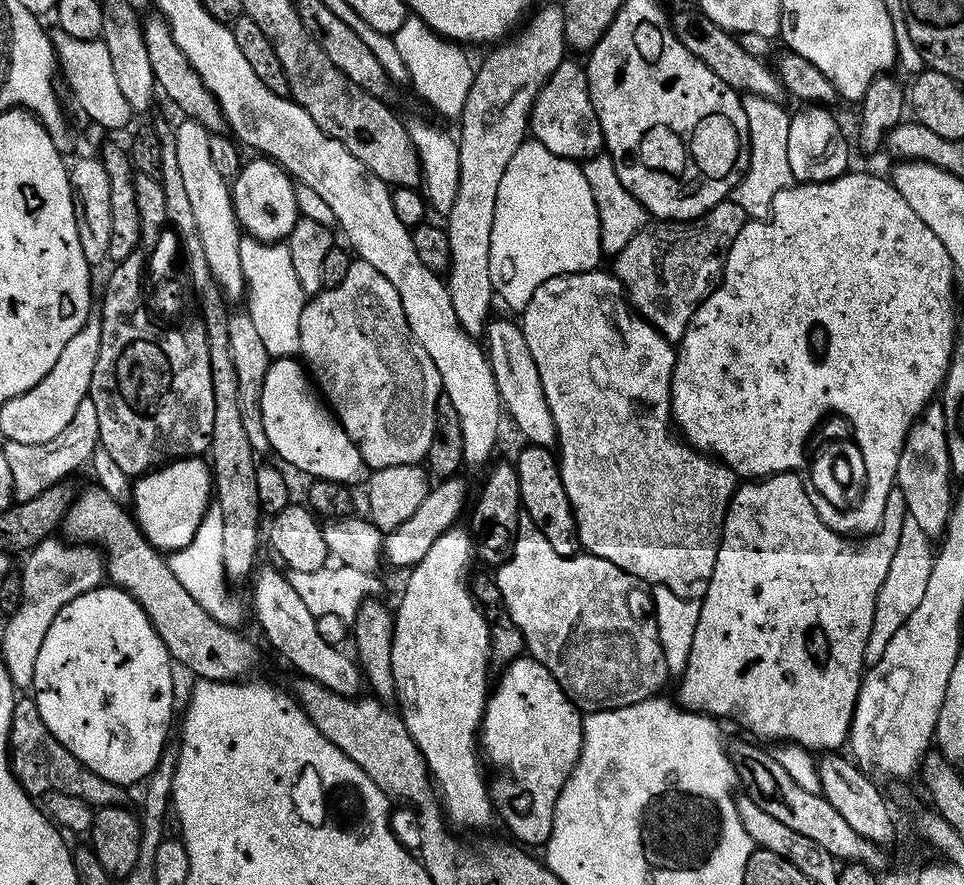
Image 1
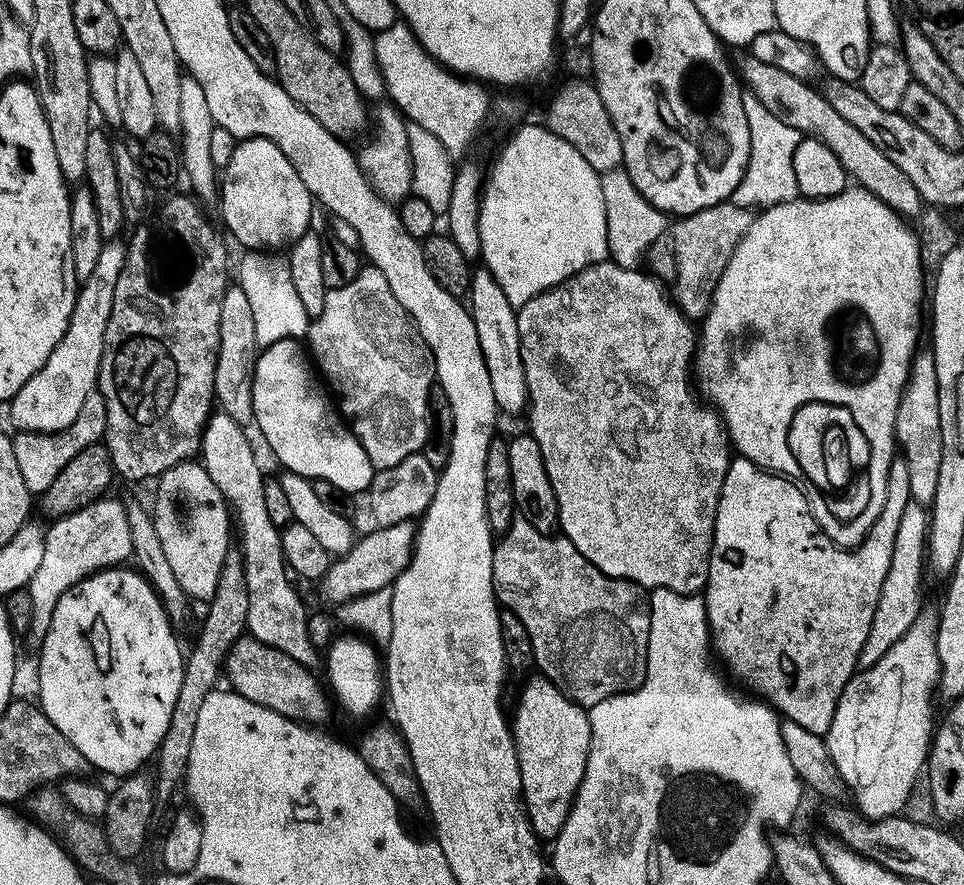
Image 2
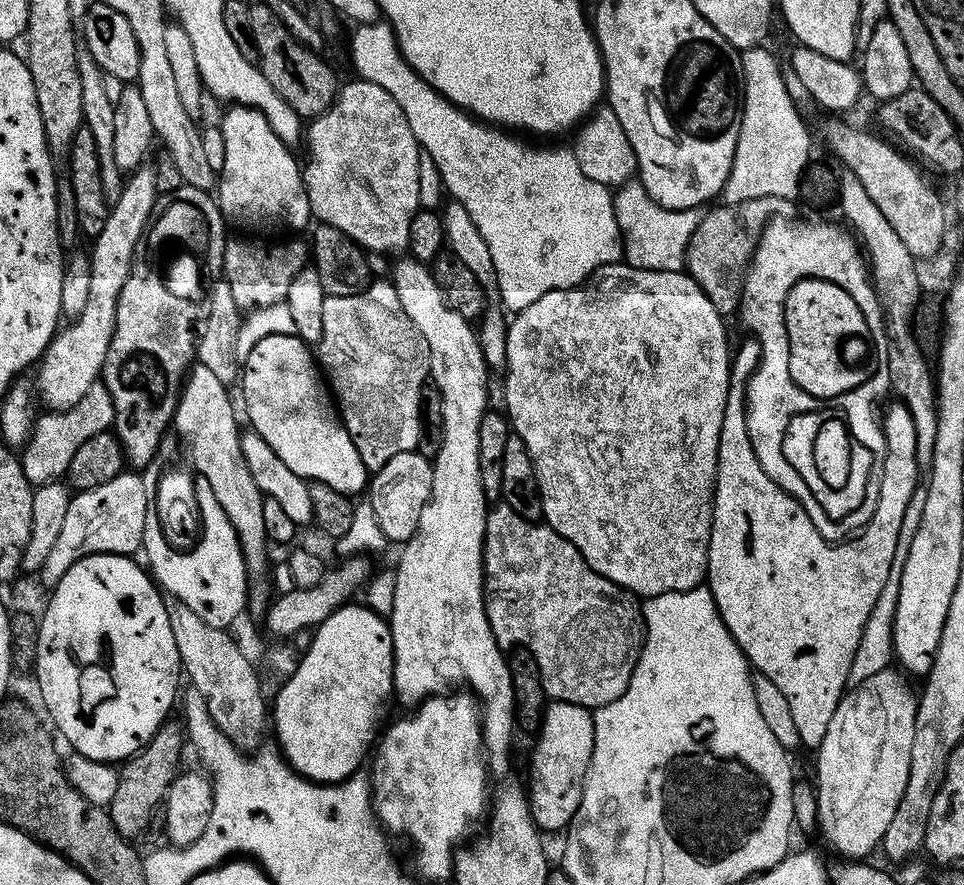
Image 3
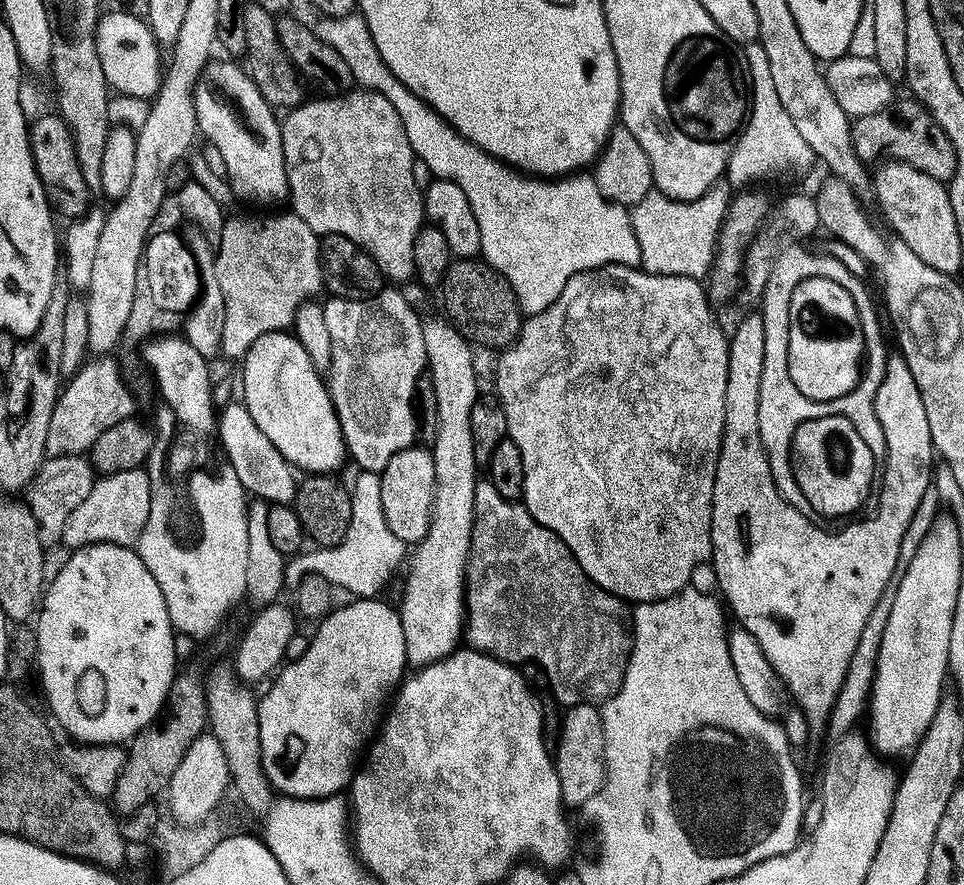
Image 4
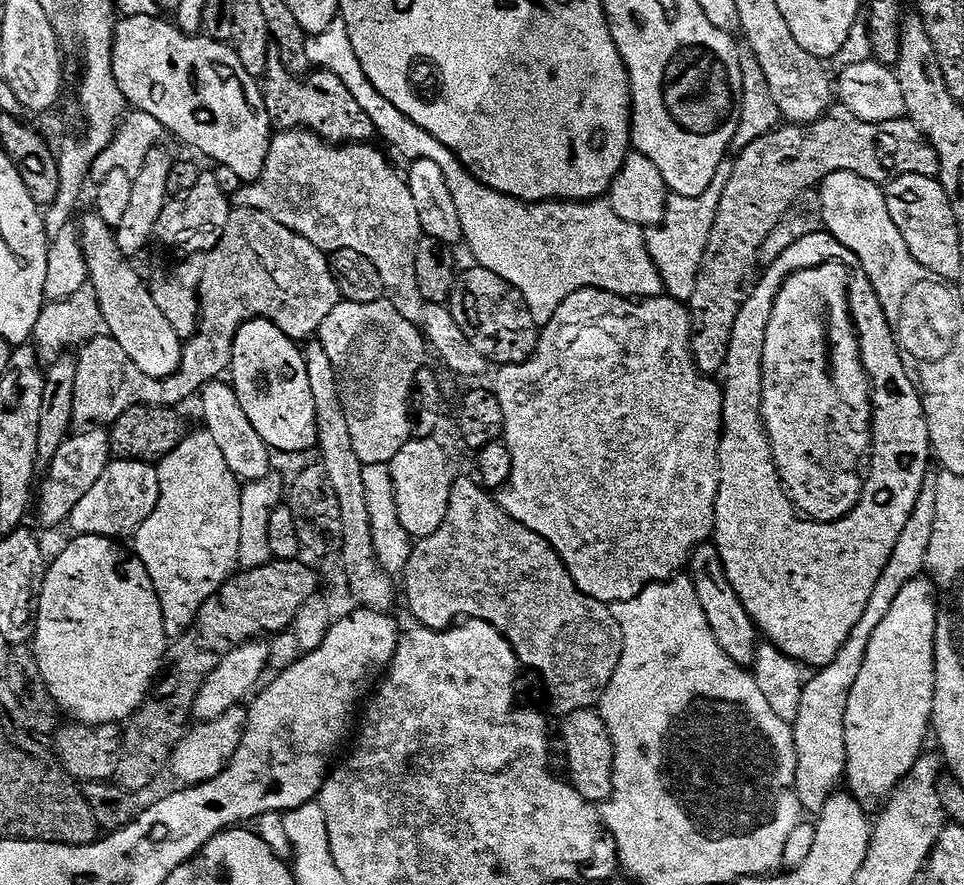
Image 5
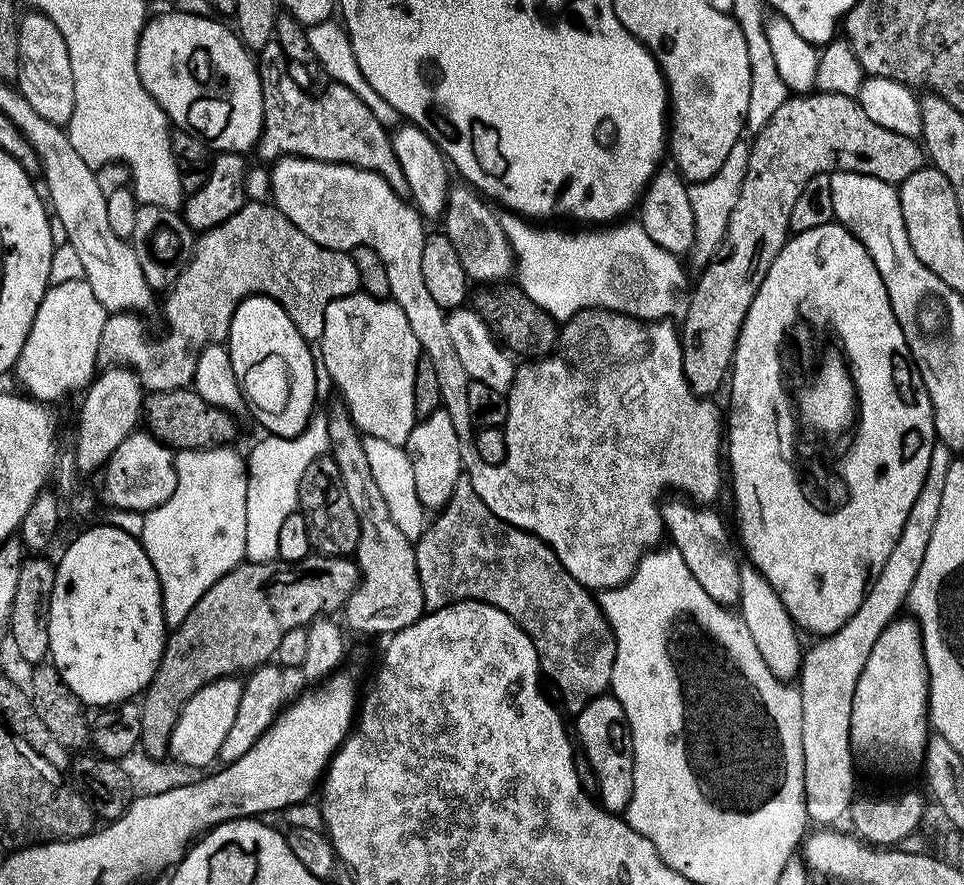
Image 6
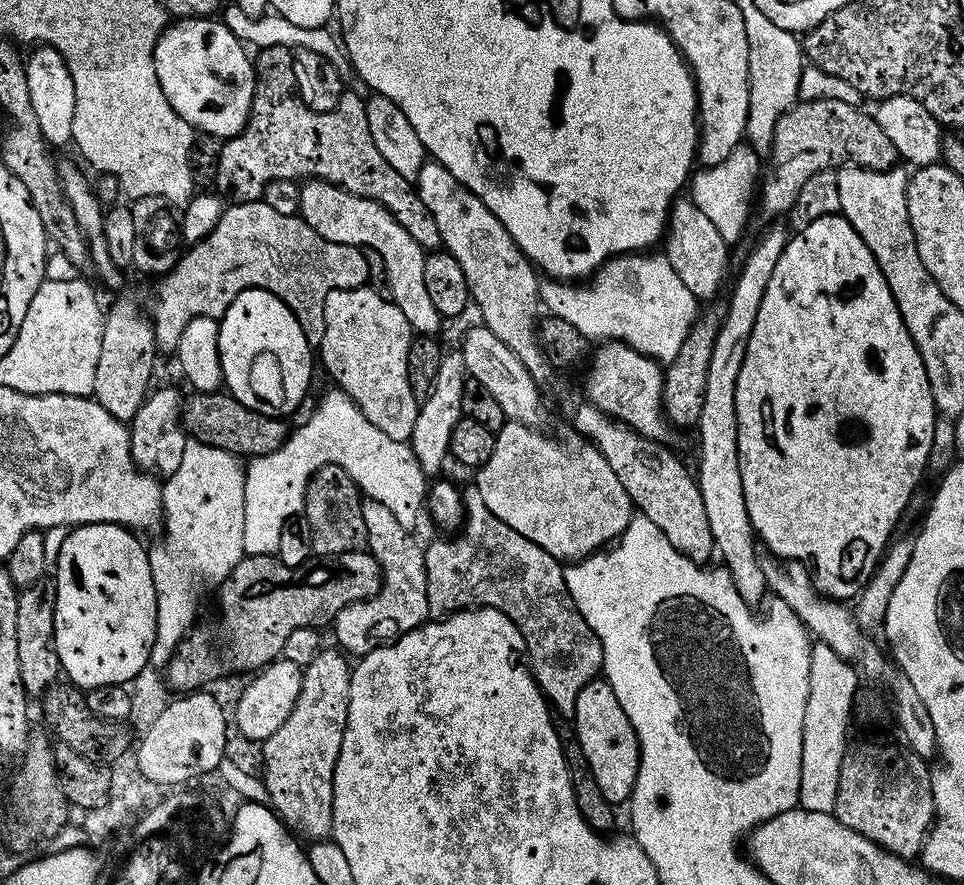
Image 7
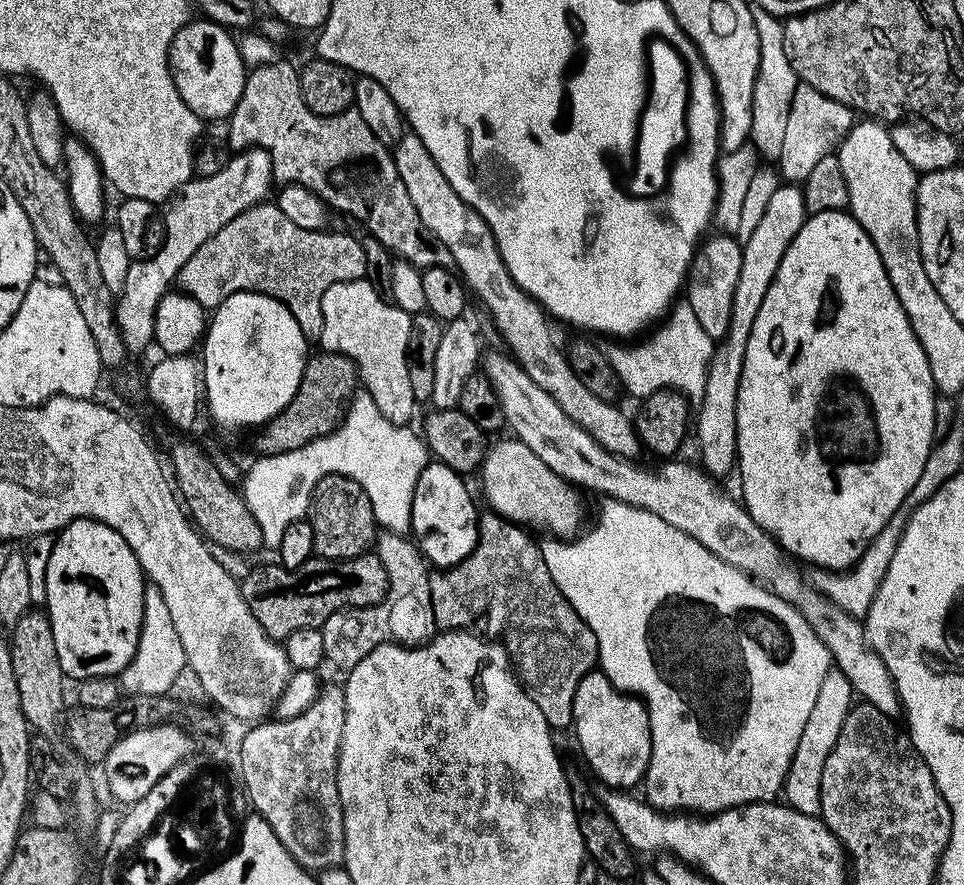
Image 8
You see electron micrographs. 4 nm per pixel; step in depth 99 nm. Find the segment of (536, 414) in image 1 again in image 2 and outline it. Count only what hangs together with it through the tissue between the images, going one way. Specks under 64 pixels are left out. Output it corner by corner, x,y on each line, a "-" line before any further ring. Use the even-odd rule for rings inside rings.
477,267
472,274
470,285
470,311
474,330
478,330
478,346
486,358
486,370
490,374
490,386
494,389
494,402
501,413
523,413
528,406
526,370
522,370
522,350
518,338
517,309
510,306
502,286
488,268

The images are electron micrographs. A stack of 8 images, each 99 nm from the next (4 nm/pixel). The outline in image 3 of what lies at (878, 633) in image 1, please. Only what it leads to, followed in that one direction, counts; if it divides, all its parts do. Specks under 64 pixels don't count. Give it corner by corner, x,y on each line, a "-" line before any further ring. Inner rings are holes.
924,484
917,485
909,505
906,506
905,517
902,518
902,527
898,534
898,543
894,550
894,560
890,566
890,577
887,578
886,586
883,587
882,594
875,602
874,610
870,612
870,618
867,619
866,627
862,632
862,641
858,642
858,650
855,651
854,660
850,664
849,687
860,685
867,678
873,677
874,674
889,667
893,661
893,622
894,614
897,612
898,587
901,586
902,569
910,552
911,539
914,538
914,533
918,530
918,525
922,520
923,507
926,506
927,488
927,485

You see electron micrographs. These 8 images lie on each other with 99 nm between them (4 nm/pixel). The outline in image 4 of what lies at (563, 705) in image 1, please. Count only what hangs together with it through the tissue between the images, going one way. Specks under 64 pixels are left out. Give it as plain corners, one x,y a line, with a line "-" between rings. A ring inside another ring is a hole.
573,704
563,713
560,742
554,748
556,773
562,786
562,798
569,809
591,805
594,794
604,784
604,727
600,708
595,704

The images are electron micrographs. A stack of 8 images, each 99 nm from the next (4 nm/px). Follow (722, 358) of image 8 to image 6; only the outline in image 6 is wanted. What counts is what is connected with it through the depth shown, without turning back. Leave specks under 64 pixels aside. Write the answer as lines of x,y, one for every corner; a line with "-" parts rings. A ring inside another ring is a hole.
751,566
741,567
740,578
742,590
738,615
743,620
746,630
750,630
750,638
754,638
754,646
758,646
758,654
762,654
762,662
770,666
770,670
779,680
788,682
799,677
802,659
801,633
792,623
786,606
782,606
782,598
778,598
774,586
766,582
763,574

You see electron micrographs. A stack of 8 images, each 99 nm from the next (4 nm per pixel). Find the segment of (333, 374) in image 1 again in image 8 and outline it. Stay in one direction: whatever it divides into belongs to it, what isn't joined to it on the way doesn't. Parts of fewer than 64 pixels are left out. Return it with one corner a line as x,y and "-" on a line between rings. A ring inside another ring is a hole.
367,279
351,280
350,282
338,282
322,294
322,334
318,344
323,351
337,352
346,358
350,358
356,367
356,374
363,391
374,398
374,406
382,410
382,414
391,424
411,425
412,415
418,408
418,402
414,398
414,389
410,386
410,377
406,371
406,350
410,338
410,326
412,316
396,307
385,297
378,294
373,284

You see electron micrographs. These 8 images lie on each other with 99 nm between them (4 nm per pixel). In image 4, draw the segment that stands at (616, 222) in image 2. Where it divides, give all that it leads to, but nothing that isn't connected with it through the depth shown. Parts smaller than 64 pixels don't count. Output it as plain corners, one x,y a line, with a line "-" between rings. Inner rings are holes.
647,194
637,204
627,205
626,212
640,246
640,264
643,271
656,276
682,276
705,279
707,269
692,268
699,250
715,249
715,238
721,221
716,219
704,226
704,216
696,212
697,205
683,200
674,200
667,194

